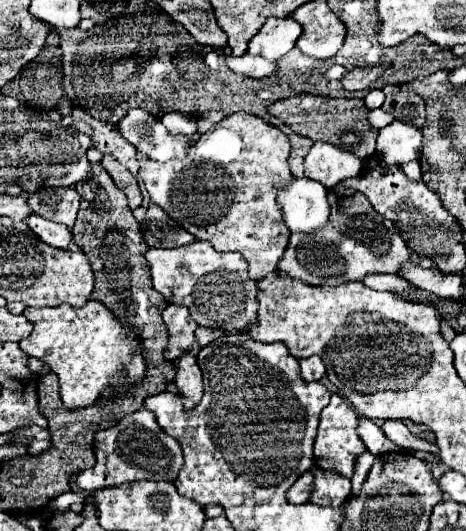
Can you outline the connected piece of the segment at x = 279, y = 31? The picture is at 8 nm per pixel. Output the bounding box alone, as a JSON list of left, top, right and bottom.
[248,16,302,62]

